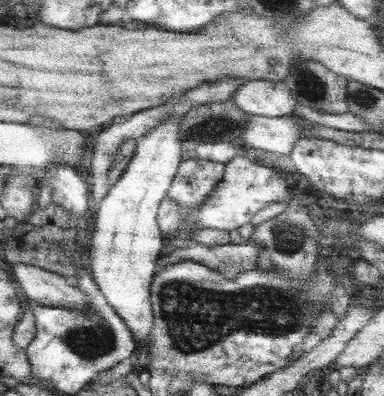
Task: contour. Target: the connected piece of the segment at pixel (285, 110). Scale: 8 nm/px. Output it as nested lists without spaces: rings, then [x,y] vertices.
[[[245,81],[233,100],[248,114],[284,117],[295,114],[298,100],[285,82]]]

